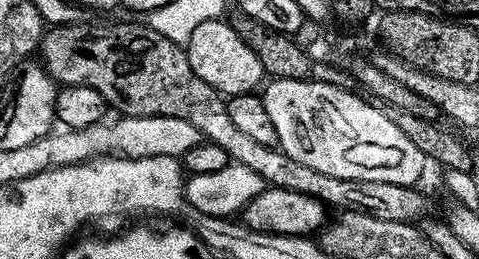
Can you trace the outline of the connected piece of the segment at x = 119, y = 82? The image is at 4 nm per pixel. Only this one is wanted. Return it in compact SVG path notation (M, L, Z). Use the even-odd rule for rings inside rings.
M83 19L73 25L55 25L45 30L40 42L41 53L41 64L59 86L92 87L92 91L100 91L111 110L119 109L119 114L128 117L172 115L176 119L186 119L202 132L205 140L216 143L216 147L224 147L233 164L256 171L267 186L312 195L331 210L372 215L376 219L388 219L388 223L418 223L427 216L426 197L421 188L400 183L336 179L336 175L324 175L324 171L316 171L292 159L281 148L265 149L255 143L228 119L227 98L192 71L185 48L160 35L160 31L151 29L149 24L93 25L89 19Z

